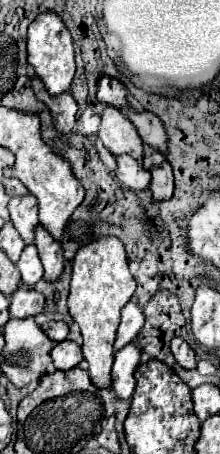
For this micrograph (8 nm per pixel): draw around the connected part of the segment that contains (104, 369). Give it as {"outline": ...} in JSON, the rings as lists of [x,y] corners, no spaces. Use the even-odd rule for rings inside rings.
{"outline":[[[102,237],[98,241],[92,241],[90,245],[82,247],[74,261],[72,261],[72,283],[70,283],[70,297],[68,297],[68,309],[74,321],[80,325],[84,343],[82,353],[88,361],[90,379],[98,389],[106,389],[112,383],[110,369],[114,361],[114,339],[116,329],[120,323],[120,311],[122,307],[132,299],[136,291],[136,281],[128,271],[128,259],[126,251],[120,239],[116,237]]]}

